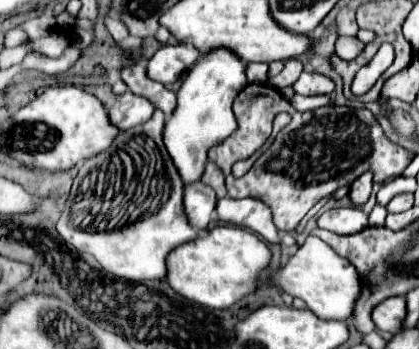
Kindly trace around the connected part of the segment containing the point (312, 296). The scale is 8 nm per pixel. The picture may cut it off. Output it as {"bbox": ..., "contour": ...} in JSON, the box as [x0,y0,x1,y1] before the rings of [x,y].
{"bbox":[273,236,361,320],"contour":[[[307,236],[297,254],[273,276],[275,284],[291,296],[301,298],[307,308],[321,320],[349,320],[353,318],[353,306],[361,296],[361,278],[353,264],[341,258],[333,248],[315,236]]]}

